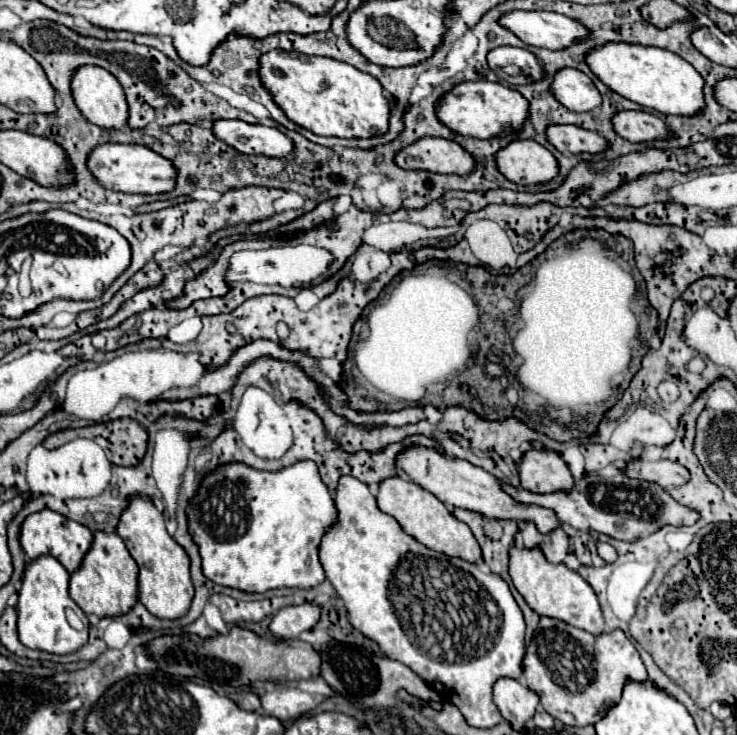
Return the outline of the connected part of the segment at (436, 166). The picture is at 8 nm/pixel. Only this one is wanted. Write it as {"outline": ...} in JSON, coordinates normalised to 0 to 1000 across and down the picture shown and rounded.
{"outline":[[[586,185],[570,188],[545,201],[535,220],[548,231],[581,231],[600,237],[638,237],[643,231],[643,215],[624,196]]]}

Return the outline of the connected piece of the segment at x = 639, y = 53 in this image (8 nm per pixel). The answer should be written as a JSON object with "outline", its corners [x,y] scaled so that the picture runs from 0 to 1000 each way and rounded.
{"outline":[[[822,57],[795,73],[795,87],[828,122],[898,155],[939,158],[955,141],[953,103],[928,79],[909,68],[852,57]]]}

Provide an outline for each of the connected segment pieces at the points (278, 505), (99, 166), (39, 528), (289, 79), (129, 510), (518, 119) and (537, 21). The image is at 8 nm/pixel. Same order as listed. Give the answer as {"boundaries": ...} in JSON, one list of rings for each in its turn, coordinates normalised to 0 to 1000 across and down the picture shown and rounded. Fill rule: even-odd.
{"boundaries":[[[[407,626],[374,642],[347,639],[328,629],[299,631],[271,653],[269,669],[255,683],[252,705],[255,724],[271,748],[277,784],[299,797],[355,808],[369,800],[423,800],[440,792],[440,776],[431,765],[431,740],[442,718],[453,713],[456,691],[423,626]]],[[[157,193],[136,196],[119,210],[117,226],[141,256],[160,261],[214,264],[214,261],[231,261],[239,250],[236,226],[212,207],[206,207],[204,201],[190,196],[157,196]]],[[[62,691],[62,694],[54,694],[54,697],[35,702],[35,707],[30,710],[30,721],[27,721],[27,740],[30,740],[38,759],[52,759],[57,754],[68,754],[92,778],[100,778],[109,770],[114,754],[119,751],[119,746],[125,740],[125,724],[117,716]]],[[[366,68],[350,79],[350,87],[355,117],[399,169],[431,185],[459,188],[502,188],[524,180],[529,141],[518,131],[516,112],[502,101],[453,79],[388,68]]],[[[176,675],[174,688],[168,691],[157,727],[174,743],[179,759],[187,767],[187,814],[190,819],[214,841],[236,844],[255,833],[263,797],[258,792],[258,762],[247,743],[225,724],[220,697],[198,675]]],[[[632,109],[621,112],[600,128],[592,139],[592,158],[594,163],[619,182],[640,185],[640,188],[665,188],[665,185],[684,185],[692,180],[703,180],[708,174],[708,163],[714,163],[714,133],[678,112],[659,112],[659,109]]],[[[692,14],[676,24],[676,33],[700,46],[711,60],[744,68],[768,65],[798,46],[787,30],[741,14]]]]}

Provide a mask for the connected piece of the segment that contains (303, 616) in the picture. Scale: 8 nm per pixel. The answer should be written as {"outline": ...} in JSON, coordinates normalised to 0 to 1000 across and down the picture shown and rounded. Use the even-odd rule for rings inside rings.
{"outline":[[[423,819],[388,824],[372,835],[366,857],[374,868],[404,868],[407,860],[421,857],[434,844],[434,833],[437,827]]]}

